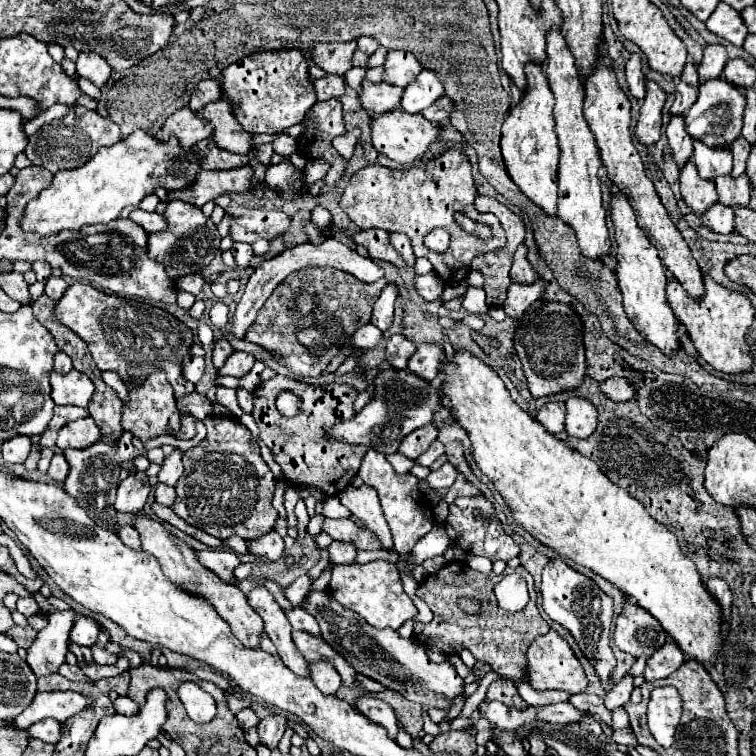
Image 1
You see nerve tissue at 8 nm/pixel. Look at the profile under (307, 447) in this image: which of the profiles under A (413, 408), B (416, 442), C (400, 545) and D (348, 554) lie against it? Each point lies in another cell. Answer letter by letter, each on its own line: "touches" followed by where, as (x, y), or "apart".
A: touches (340, 440)
B: apart
C: touches (361, 461)
D: apart

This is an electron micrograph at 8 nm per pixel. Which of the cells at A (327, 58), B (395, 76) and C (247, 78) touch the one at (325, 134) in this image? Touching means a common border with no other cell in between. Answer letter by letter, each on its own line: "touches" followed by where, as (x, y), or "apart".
A: apart
B: apart
C: touches (307, 112)

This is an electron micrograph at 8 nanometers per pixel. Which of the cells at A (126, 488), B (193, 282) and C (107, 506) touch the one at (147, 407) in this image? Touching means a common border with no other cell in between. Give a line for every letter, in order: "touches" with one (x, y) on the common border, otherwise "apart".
A: apart
B: apart
C: touches (129, 431)

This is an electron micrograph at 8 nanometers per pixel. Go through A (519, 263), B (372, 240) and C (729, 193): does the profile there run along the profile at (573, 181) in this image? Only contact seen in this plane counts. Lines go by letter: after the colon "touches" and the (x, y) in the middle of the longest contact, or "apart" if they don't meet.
A: apart
B: apart
C: apart

